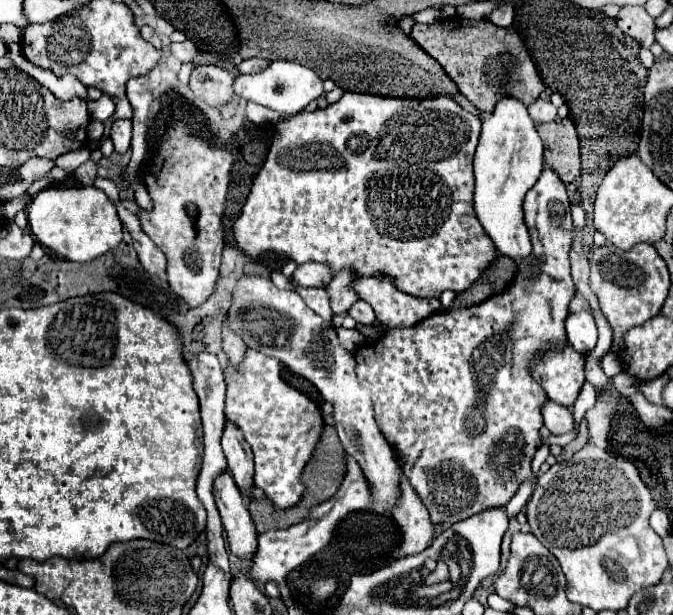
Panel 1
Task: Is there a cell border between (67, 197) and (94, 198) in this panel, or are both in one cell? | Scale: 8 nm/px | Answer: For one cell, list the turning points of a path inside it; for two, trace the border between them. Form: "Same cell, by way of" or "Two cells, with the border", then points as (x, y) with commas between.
Same cell, by way of (80, 196)

